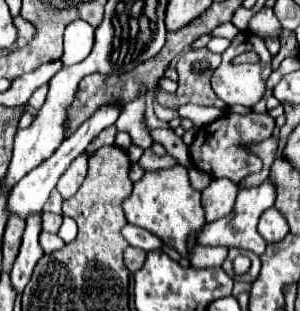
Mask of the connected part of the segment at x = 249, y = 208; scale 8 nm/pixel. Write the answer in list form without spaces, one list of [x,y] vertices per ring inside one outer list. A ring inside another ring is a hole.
[[[268,179],[260,187],[240,189],[234,211],[230,215],[226,215],[226,217],[214,221],[214,223],[208,223],[204,227],[204,231],[200,233],[200,237],[198,237],[200,243],[202,245],[222,245],[222,247],[228,247],[228,249],[236,247],[236,249],[246,249],[246,251],[252,251],[256,255],[262,255],[264,249],[266,249],[266,241],[260,237],[256,225],[258,225],[260,215],[274,205],[274,199],[276,199],[274,187],[272,187],[272,183]]]

